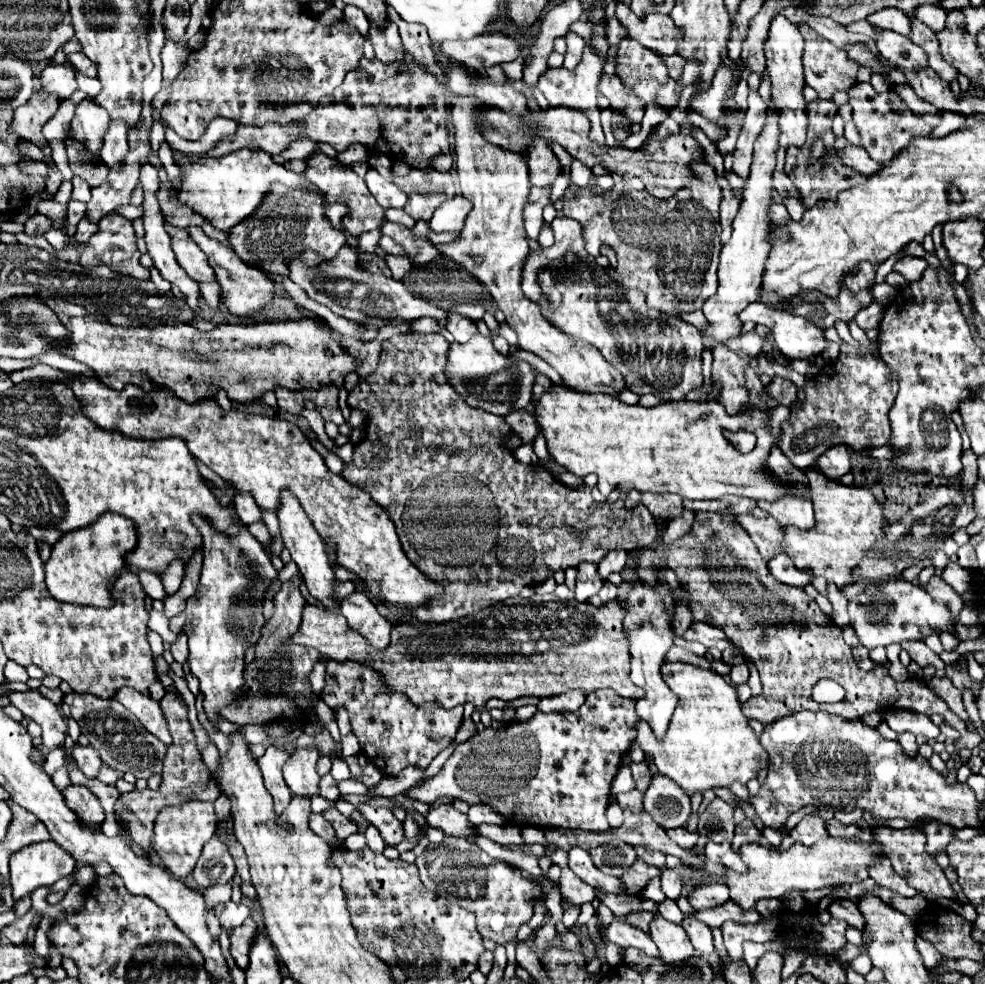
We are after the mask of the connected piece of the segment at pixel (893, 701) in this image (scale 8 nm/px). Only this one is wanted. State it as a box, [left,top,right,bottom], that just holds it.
[660,512,967,730]

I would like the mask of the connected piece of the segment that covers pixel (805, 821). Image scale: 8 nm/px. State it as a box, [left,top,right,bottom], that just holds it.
[790,816,828,844]

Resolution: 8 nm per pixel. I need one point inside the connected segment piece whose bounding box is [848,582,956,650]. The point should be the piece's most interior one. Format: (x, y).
(917, 615)

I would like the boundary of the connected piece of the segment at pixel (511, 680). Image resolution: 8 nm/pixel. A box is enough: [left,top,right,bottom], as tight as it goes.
[294,594,644,708]

